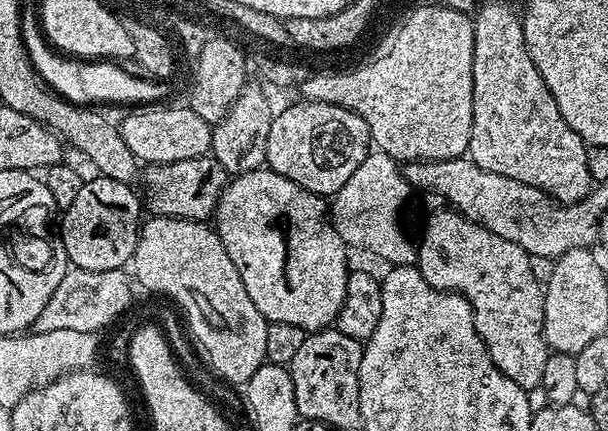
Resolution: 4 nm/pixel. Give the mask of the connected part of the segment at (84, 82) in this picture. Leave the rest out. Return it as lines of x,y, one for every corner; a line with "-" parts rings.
23,16
22,38
26,50
30,52
32,63
37,67
42,80
55,93
66,98
71,103
98,103
94,101
138,101
134,103
158,103
163,100
166,89
161,80
151,79
146,75
130,75
122,71
117,63
106,59
71,59
66,55
59,55
48,44
39,22

